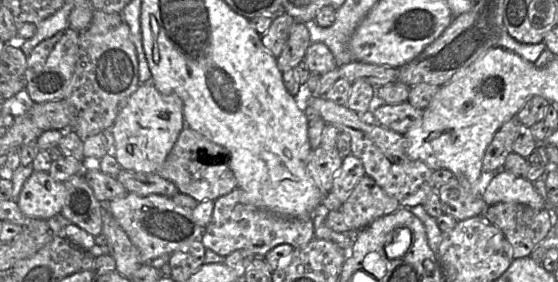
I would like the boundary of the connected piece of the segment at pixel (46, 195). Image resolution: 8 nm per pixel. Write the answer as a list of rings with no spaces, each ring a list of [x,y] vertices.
[[[33,171],[23,184],[16,203],[25,216],[48,220],[59,216],[65,197],[63,182],[53,179],[47,172]]]

